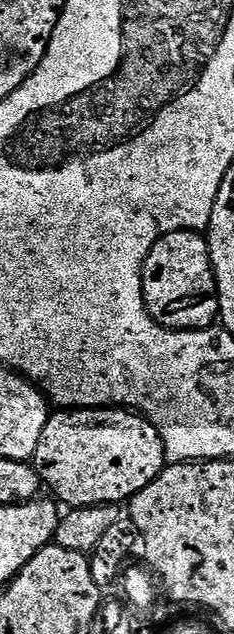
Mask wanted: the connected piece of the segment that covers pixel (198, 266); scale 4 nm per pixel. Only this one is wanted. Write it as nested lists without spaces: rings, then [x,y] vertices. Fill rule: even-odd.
[[[174,231],[162,235],[143,262],[143,300],[147,312],[163,327],[177,331],[197,331],[212,326],[217,319],[217,288],[215,270],[211,268],[211,255],[207,252],[207,240],[197,231]]]

